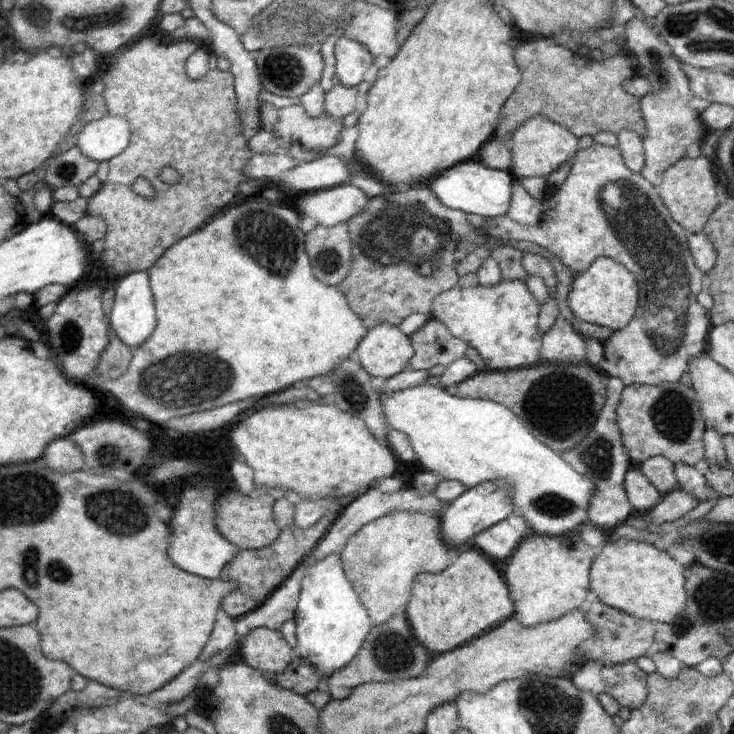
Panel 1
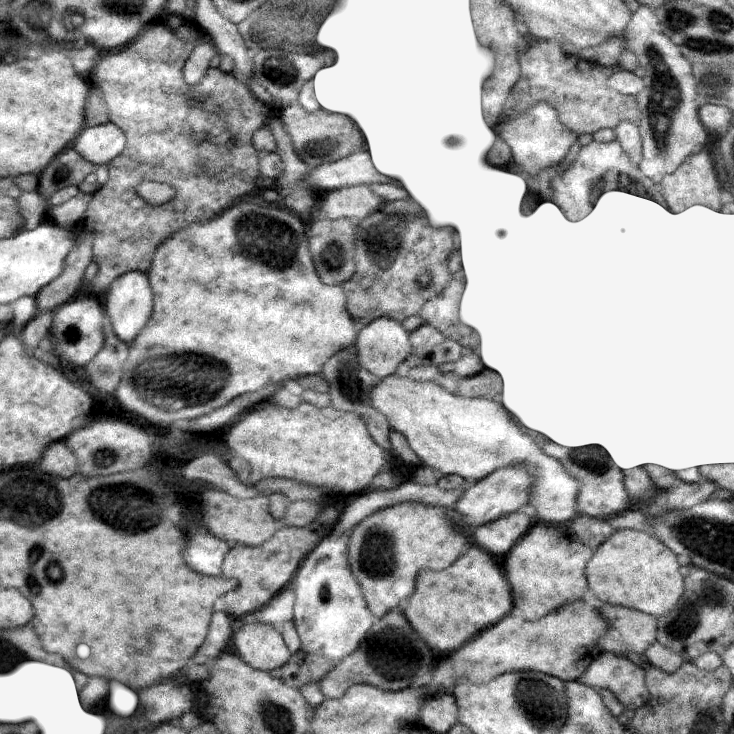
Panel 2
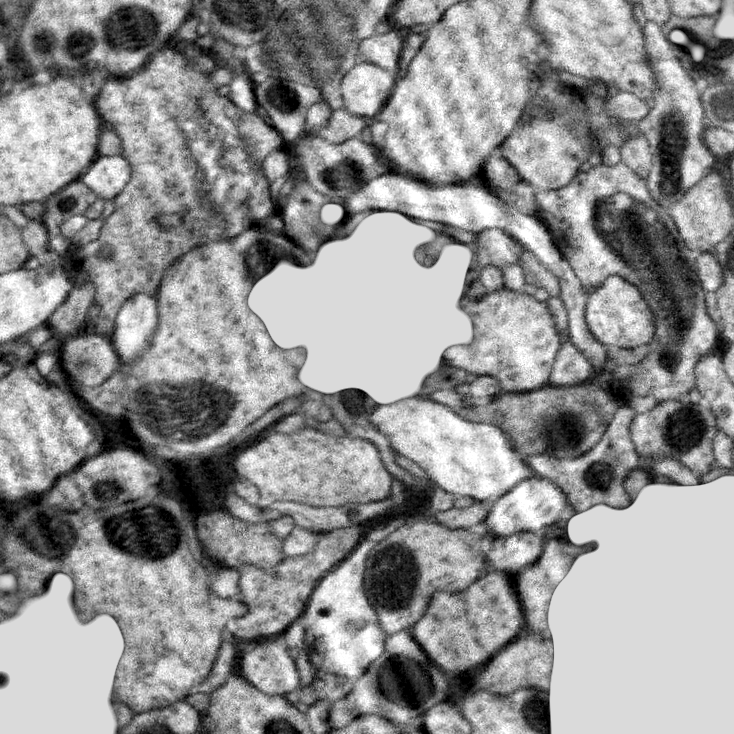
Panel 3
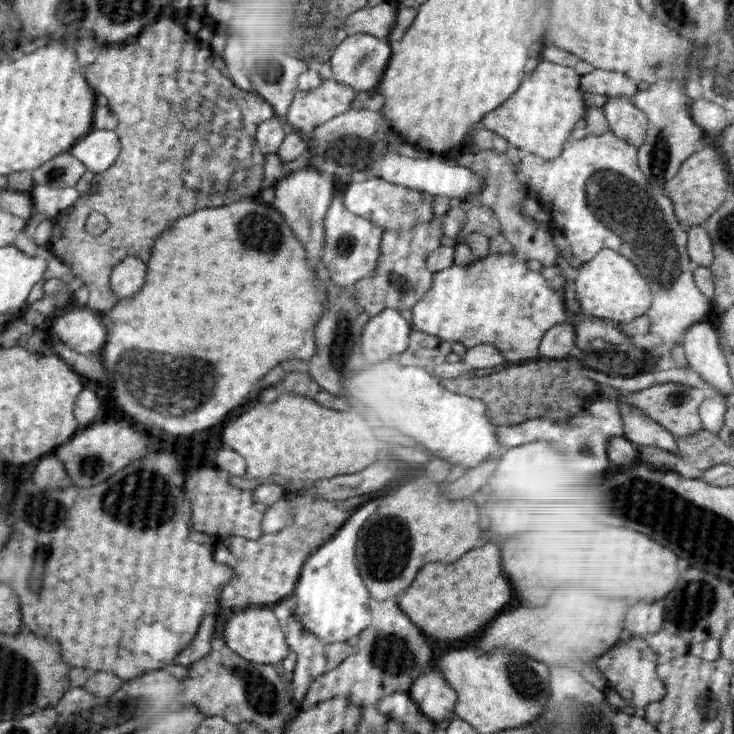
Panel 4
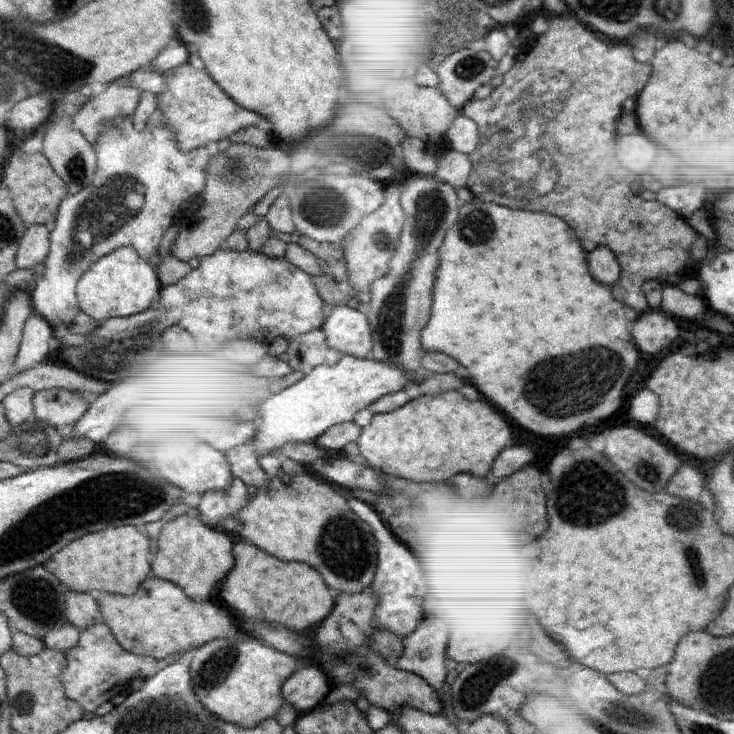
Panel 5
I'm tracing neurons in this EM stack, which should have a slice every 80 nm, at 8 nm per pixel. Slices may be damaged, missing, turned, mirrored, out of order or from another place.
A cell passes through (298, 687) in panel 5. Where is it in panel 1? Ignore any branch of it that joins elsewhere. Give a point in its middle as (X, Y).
(441, 725)

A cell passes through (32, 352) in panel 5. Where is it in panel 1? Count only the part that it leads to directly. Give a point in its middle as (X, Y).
(726, 404)

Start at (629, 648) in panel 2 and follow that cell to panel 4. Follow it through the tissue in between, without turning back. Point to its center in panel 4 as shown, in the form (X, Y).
(646, 619)

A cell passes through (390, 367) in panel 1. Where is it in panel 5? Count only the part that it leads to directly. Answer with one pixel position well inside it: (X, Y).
(346, 329)

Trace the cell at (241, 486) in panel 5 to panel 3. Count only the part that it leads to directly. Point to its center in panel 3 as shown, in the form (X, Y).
(511, 553)

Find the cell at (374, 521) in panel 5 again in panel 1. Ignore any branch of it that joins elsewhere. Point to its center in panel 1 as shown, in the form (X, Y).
(331, 622)

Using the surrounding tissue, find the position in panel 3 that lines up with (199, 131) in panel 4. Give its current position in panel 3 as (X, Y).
(207, 159)

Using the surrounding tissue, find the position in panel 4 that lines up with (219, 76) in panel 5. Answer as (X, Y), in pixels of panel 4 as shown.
(514, 76)

